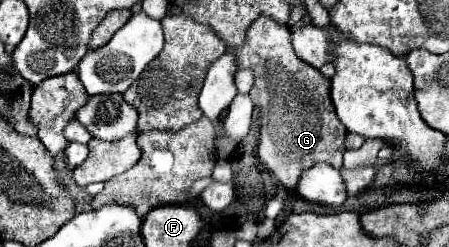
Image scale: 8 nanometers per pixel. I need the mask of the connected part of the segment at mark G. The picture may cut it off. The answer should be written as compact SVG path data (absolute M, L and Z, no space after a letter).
M260 16L250 26L246 44L230 52L236 56L238 68L252 68L256 72L250 98L262 114L258 156L280 180L280 184L288 190L296 190L300 172L318 162L332 164L336 170L340 170L348 130L340 124L330 100L330 80L324 78L320 70L296 56L290 44L290 30L268 16Z

